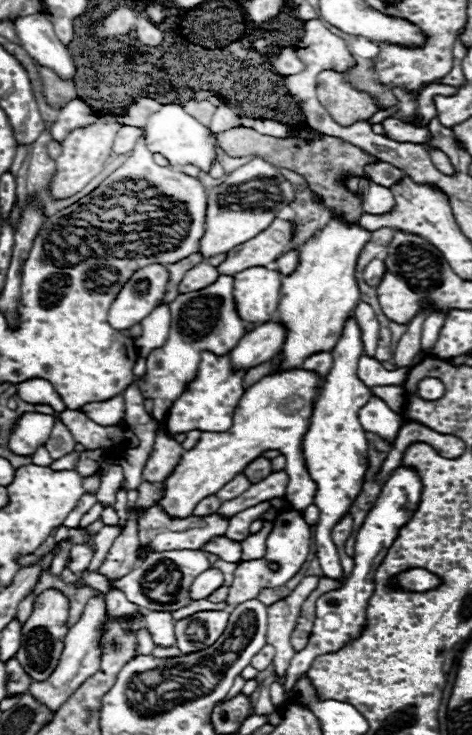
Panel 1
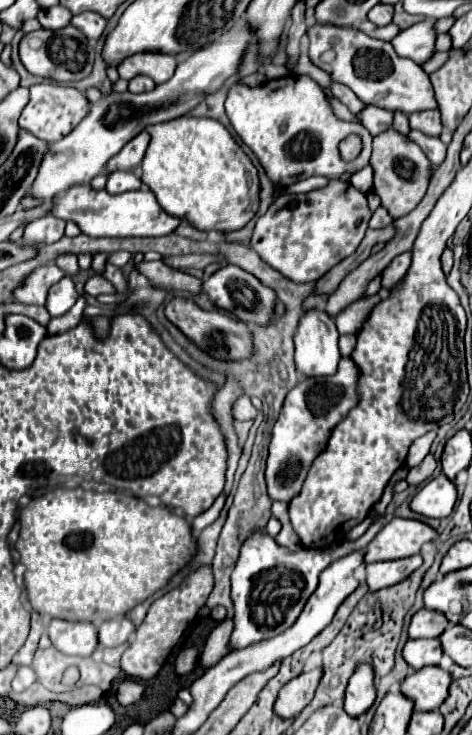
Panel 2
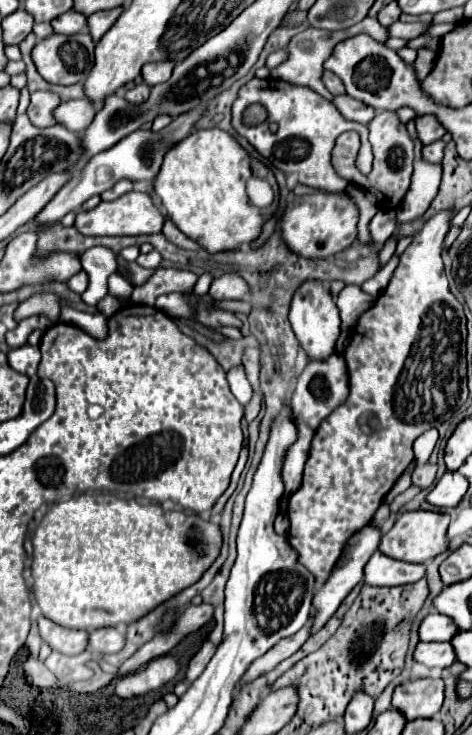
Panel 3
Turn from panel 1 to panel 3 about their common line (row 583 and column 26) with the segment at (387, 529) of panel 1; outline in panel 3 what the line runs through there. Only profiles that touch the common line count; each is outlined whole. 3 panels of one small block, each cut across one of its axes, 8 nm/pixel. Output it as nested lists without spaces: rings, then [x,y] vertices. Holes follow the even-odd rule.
[[[24,344],[22,348],[16,348],[16,350],[8,352],[8,362],[16,372],[26,374],[26,376],[34,376],[36,368],[38,368],[38,362],[40,362],[40,352],[38,352],[36,346],[32,348],[32,346]]]

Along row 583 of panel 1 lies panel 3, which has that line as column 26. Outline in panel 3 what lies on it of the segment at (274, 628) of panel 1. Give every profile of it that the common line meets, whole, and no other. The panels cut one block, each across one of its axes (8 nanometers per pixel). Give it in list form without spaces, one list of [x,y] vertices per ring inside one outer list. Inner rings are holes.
[[[36,294],[32,298],[28,298],[26,302],[22,302],[16,308],[16,322],[28,318],[28,316],[36,316],[36,314],[44,314],[52,320],[52,324],[56,324],[60,320],[60,304],[58,304],[58,296],[54,294]]]

